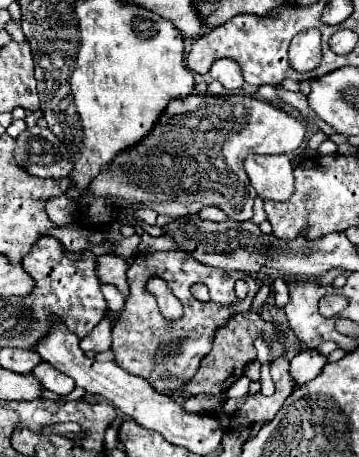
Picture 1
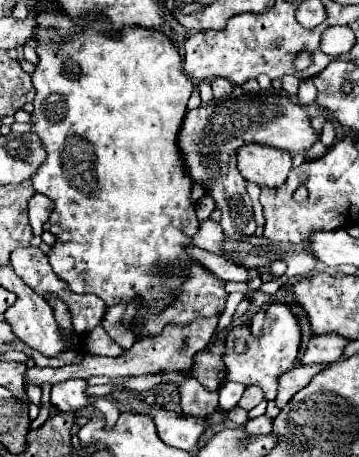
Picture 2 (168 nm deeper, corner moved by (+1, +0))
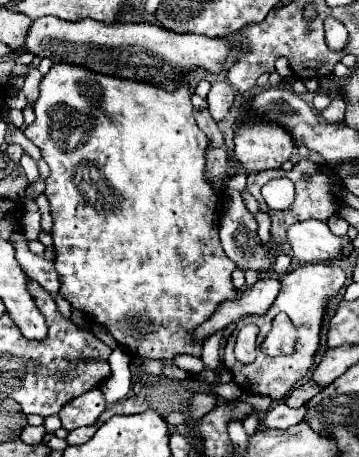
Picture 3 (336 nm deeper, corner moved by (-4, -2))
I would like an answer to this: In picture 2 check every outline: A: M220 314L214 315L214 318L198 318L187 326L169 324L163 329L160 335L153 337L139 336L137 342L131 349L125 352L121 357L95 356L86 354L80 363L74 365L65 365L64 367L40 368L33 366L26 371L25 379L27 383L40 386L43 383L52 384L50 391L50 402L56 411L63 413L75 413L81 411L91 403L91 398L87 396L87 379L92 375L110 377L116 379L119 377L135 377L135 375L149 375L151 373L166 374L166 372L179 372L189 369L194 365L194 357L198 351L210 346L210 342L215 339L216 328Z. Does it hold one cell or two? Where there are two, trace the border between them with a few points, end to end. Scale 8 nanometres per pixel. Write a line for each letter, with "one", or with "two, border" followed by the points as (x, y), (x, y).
A: two, border (86, 379), (78, 377), (68, 378), (52, 384)

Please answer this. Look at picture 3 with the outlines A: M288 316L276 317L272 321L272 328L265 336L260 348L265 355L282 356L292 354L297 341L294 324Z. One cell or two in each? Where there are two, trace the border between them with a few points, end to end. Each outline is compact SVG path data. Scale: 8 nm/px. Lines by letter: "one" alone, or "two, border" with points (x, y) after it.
A: one

